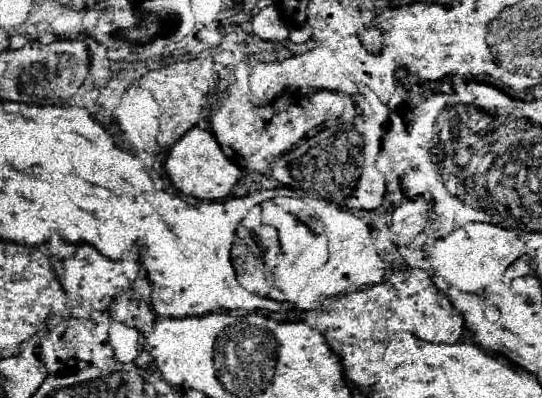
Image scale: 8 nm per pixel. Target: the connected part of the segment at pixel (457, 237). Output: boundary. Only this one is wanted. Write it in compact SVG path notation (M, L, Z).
M477 221L455 229L451 235L435 239L435 243L427 247L427 257L431 259L433 271L443 277L451 287L465 293L477 293L499 279L505 273L507 265L521 257L521 249L523 239L515 237L511 231Z

